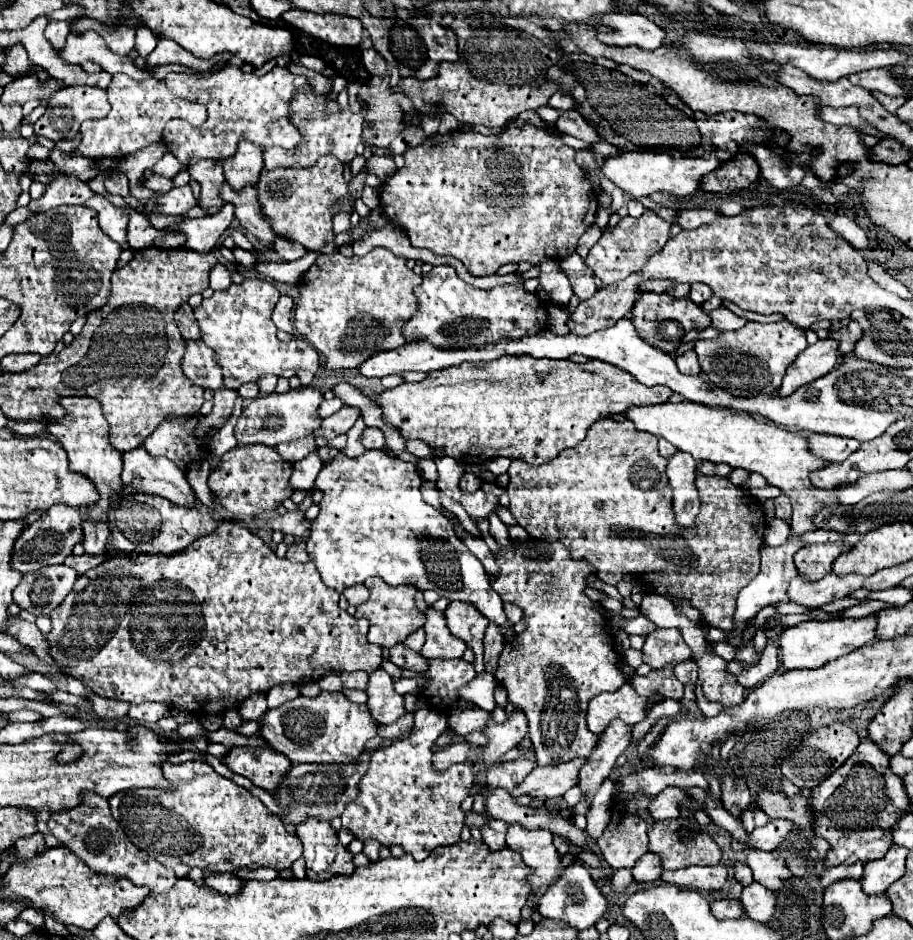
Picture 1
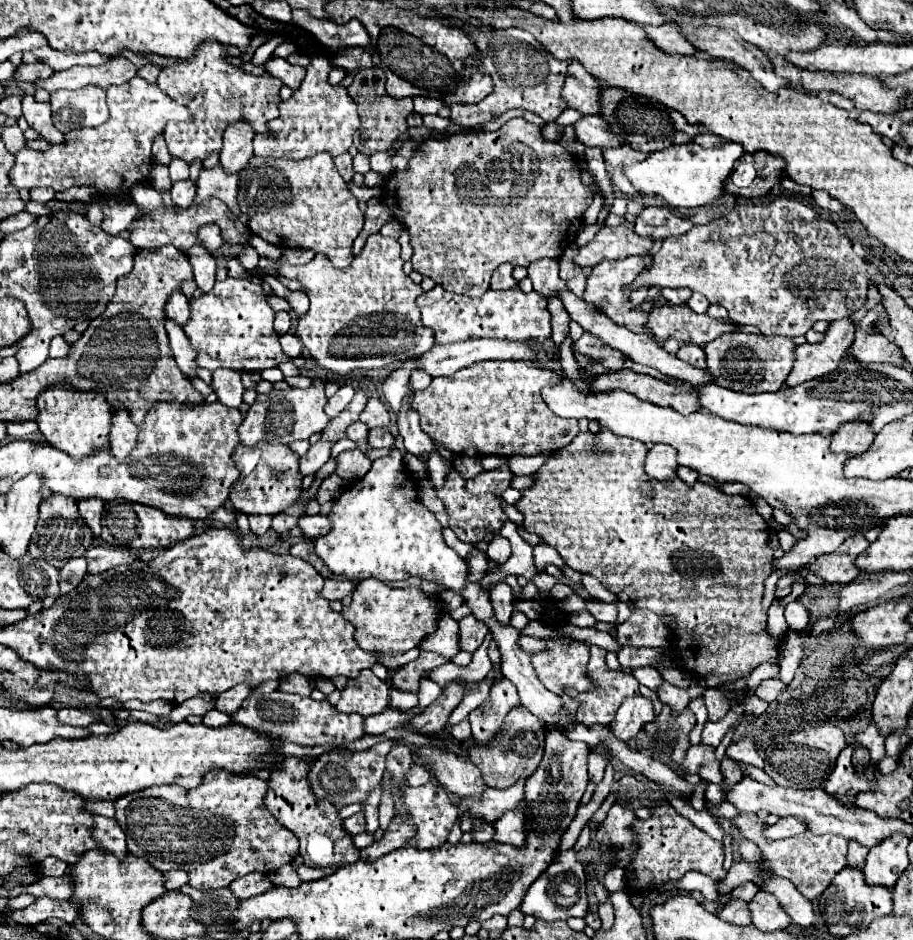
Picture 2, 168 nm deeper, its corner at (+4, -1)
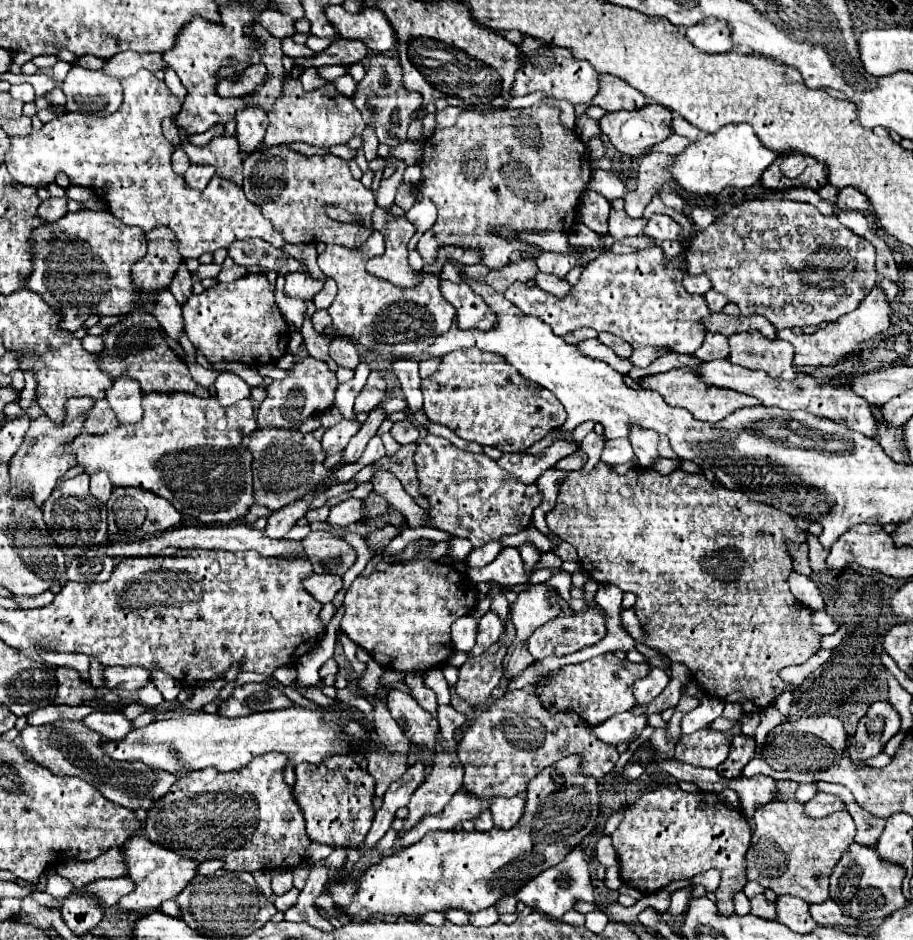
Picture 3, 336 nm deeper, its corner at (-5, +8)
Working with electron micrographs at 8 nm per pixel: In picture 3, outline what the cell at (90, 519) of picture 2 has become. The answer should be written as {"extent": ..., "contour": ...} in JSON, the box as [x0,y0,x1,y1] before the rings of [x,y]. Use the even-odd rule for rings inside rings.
{"extent":[90,472,112,502],"contour":[[[104,472],[92,474],[90,476],[90,492],[100,502],[106,502],[110,498],[110,492],[112,492],[112,482],[110,482],[108,474],[104,474]]]}

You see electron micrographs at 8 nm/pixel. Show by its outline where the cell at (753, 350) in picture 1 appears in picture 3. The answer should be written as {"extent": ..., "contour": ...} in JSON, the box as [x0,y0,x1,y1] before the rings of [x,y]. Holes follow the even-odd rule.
{"extent":[730,332,796,380],"contour":[[[744,332],[730,336],[730,356],[732,364],[750,370],[764,370],[772,378],[792,380],[796,378],[792,360],[794,350],[790,342],[768,340],[758,332]]]}

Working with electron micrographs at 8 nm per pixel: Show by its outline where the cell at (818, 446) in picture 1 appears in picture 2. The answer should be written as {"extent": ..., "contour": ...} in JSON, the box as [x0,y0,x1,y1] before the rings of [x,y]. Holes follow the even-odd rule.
{"extent":[831,415,875,455],"contour":[[[865,415],[853,423],[847,423],[847,427],[841,427],[835,435],[831,435],[831,451],[847,455],[859,455],[867,451],[875,439],[875,433],[871,431],[867,419],[869,417]]]}

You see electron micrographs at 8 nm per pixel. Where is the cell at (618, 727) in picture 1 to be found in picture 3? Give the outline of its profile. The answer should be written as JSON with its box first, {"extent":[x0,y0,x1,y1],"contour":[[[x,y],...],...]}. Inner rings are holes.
{"extent":[634,668,668,704],"contour":[[[652,668],[646,678],[640,678],[634,684],[634,696],[638,704],[648,704],[652,702],[668,684],[668,674],[664,668]]]}

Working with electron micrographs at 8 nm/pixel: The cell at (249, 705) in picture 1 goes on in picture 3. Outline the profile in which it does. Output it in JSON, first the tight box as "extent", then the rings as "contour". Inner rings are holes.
{"extent":[274,666,296,684],"contour":[[[280,666],[274,670],[274,678],[280,684],[292,684],[296,680],[296,668],[294,666]]]}

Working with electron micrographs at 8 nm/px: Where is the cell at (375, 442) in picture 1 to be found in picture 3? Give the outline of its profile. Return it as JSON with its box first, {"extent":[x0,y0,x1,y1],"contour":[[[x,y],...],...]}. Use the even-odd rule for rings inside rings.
{"extent":[390,420,420,444],"contour":[[[402,420],[402,422],[396,422],[396,424],[392,426],[390,434],[392,434],[394,440],[400,442],[400,444],[414,444],[414,442],[418,440],[420,430],[418,430],[418,426],[416,426],[414,422]]]}

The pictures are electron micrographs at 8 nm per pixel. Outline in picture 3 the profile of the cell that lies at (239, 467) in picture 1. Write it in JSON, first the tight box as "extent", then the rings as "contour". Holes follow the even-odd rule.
{"extent":[244,428,330,510],"contour":[[[262,428],[246,436],[244,446],[252,452],[252,472],[254,472],[254,500],[270,510],[280,510],[308,492],[330,484],[330,470],[324,466],[328,454],[324,454],[320,442],[312,434],[302,434],[296,430],[274,430]]]}

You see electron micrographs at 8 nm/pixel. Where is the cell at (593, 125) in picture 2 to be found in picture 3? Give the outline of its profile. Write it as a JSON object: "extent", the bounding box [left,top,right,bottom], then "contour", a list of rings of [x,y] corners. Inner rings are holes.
{"extent":[600,102,672,156],"contour":[[[650,102],[642,110],[634,112],[610,112],[600,120],[600,130],[610,138],[610,142],[626,156],[644,156],[652,146],[666,140],[672,134],[672,112],[656,102]]]}

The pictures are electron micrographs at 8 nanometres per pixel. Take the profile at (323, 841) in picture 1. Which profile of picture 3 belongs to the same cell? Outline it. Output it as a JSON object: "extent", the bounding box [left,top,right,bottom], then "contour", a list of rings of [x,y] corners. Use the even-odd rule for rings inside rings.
{"extent":[294,756,374,848],"contour":[[[334,756],[322,764],[296,764],[294,796],[306,818],[310,840],[338,848],[358,848],[374,816],[374,776],[360,768],[352,756]]]}

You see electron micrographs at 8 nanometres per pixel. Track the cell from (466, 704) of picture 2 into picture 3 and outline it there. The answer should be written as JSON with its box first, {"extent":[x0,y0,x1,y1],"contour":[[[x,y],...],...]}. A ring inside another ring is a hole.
{"extent":[526,578,606,660],"contour":[[[588,578],[588,580],[584,582],[582,590],[584,590],[584,602],[586,602],[586,606],[588,606],[586,612],[576,612],[576,614],[572,614],[572,616],[560,614],[560,616],[554,618],[552,622],[546,622],[544,626],[540,626],[540,630],[536,630],[536,632],[528,638],[526,646],[528,646],[528,650],[532,652],[532,656],[534,656],[536,660],[542,660],[542,658],[546,658],[546,656],[572,654],[572,652],[578,652],[578,650],[582,650],[582,648],[586,648],[586,646],[592,646],[592,644],[596,644],[596,642],[600,642],[600,640],[604,638],[604,634],[606,634],[604,618],[602,618],[602,614],[600,614],[600,612],[596,610],[596,606],[594,606],[594,596],[596,596],[598,584]]]}

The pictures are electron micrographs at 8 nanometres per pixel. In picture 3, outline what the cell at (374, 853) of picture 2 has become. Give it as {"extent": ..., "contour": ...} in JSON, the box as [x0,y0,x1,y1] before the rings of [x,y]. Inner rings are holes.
{"extent":[404,706,468,832],"contour":[[[438,706],[437,720],[440,722],[440,734],[438,734],[438,748],[434,754],[434,762],[430,766],[430,772],[426,776],[426,780],[418,786],[418,790],[412,794],[412,800],[408,804],[408,818],[404,820],[404,832],[410,830],[414,824],[418,824],[424,816],[428,814],[438,814],[452,798],[452,794],[456,794],[456,790],[462,788],[462,776],[464,776],[464,768],[460,766],[460,760],[456,756],[458,752],[458,742],[454,740],[454,732],[462,728],[468,720],[466,714],[458,714],[452,706]]]}

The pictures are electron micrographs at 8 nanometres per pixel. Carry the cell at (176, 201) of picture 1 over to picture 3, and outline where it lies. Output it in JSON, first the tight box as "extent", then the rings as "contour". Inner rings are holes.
{"extent":[184,166,216,190],"contour":[[[190,166],[184,174],[186,178],[186,184],[190,188],[196,188],[196,190],[204,190],[210,182],[210,178],[216,174],[216,170],[212,170],[212,166]]]}

